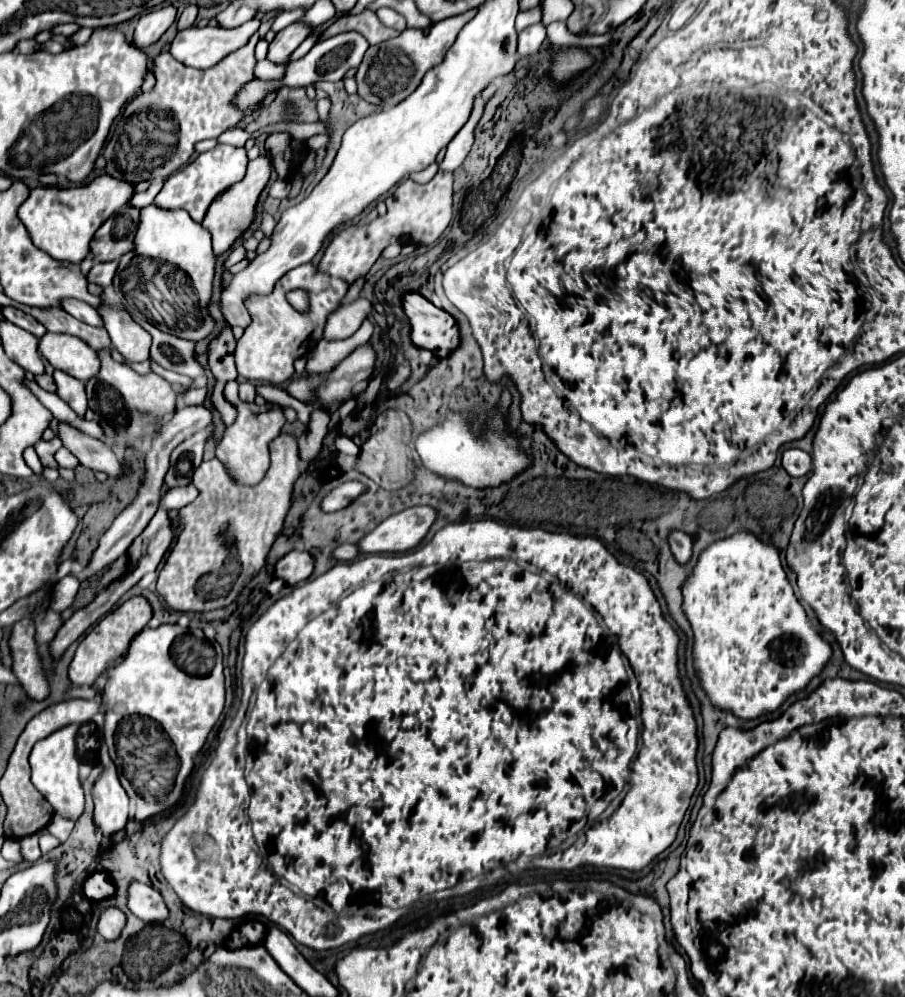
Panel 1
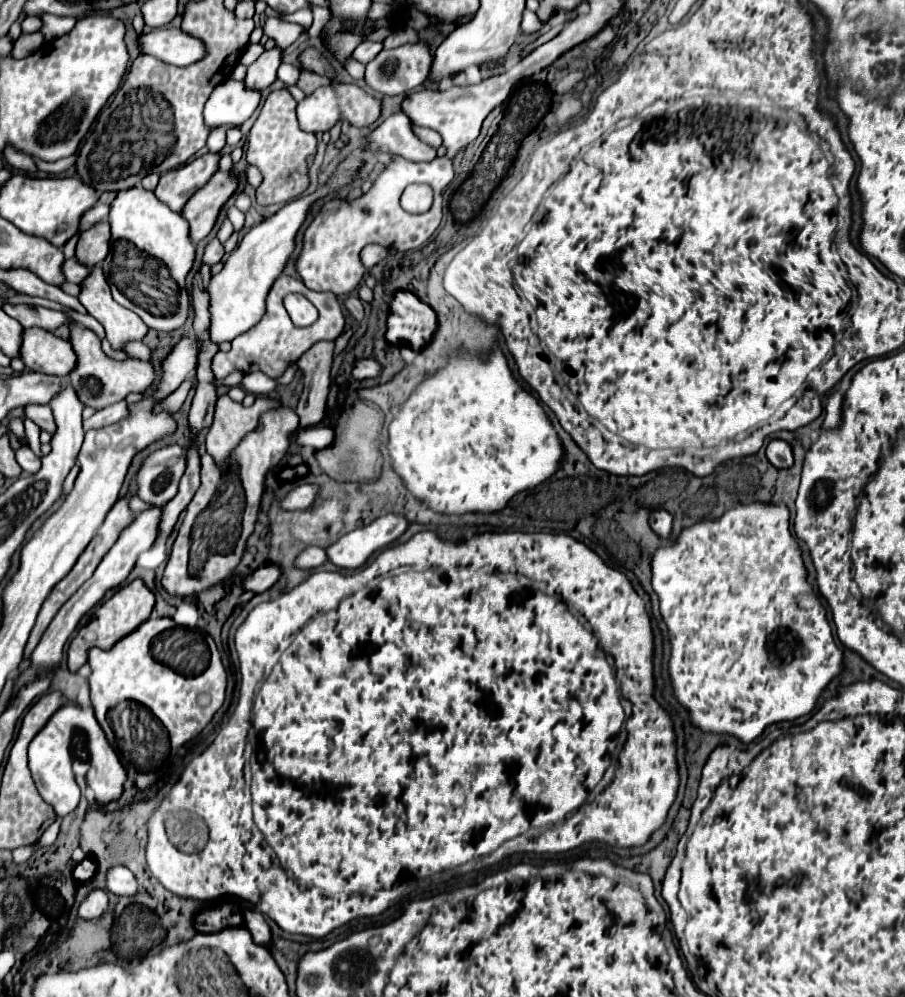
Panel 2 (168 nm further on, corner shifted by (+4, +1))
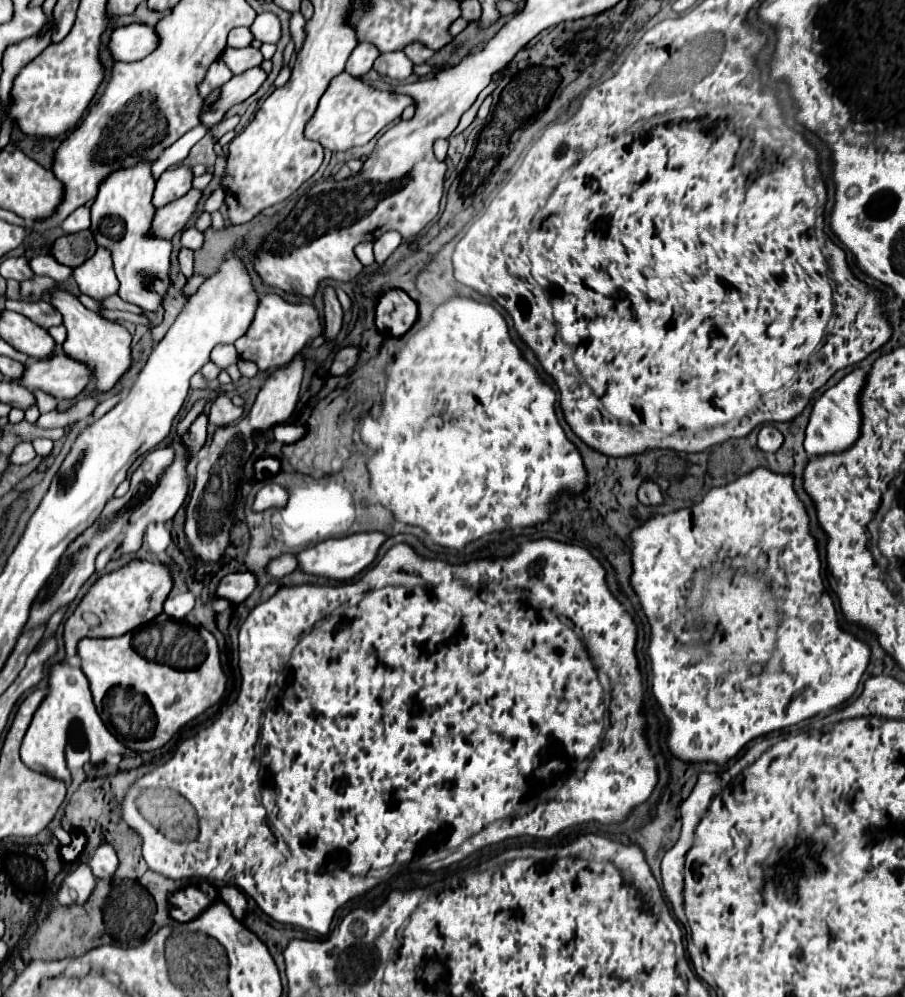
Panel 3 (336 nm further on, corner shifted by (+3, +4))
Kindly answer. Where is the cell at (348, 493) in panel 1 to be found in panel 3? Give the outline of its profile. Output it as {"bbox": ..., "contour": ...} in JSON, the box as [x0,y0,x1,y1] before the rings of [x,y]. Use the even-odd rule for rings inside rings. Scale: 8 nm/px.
{"bbox":[253,483,289,511],"contour":[[[271,483],[271,485],[265,485],[257,497],[255,497],[255,503],[253,503],[253,509],[255,511],[265,511],[265,509],[271,509],[271,507],[285,507],[287,505],[287,499],[289,499],[289,493],[285,487],[277,485],[277,483]]]}

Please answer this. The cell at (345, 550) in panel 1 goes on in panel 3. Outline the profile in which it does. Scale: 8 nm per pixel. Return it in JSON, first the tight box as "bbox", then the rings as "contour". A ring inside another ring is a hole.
{"bbox":[267,553,299,579],"contour":[[[285,553],[285,555],[281,555],[279,559],[273,559],[273,561],[269,563],[269,567],[267,567],[267,569],[269,569],[269,575],[273,575],[275,579],[281,579],[281,577],[285,577],[285,575],[293,573],[297,567],[299,567],[297,555]]]}

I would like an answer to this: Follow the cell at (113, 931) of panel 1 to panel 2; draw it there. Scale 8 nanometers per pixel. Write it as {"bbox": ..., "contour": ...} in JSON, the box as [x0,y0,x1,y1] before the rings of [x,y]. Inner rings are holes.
{"bbox":[78,888,108,920],"contour":[[[96,888],[96,890],[92,890],[92,892],[80,902],[78,914],[80,914],[80,918],[90,920],[90,918],[102,916],[102,914],[106,912],[106,908],[108,908],[108,896],[106,896],[104,890]]]}

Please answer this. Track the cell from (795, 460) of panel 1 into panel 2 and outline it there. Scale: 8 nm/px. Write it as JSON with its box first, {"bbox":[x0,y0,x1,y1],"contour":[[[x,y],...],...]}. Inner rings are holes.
{"bbox":[766,438,794,468],"contour":[[[778,438],[770,440],[770,444],[766,446],[766,458],[768,458],[770,464],[776,466],[776,468],[788,468],[788,466],[792,466],[792,462],[794,462],[790,444],[788,444],[786,440],[778,440]]]}

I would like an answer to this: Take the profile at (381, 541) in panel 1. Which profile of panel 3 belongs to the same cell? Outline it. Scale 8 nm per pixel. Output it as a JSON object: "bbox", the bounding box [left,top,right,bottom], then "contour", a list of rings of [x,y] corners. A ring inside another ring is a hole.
{"bbox":[297,531,387,581],"contour":[[[373,531],[373,533],[355,533],[349,537],[337,537],[337,539],[327,539],[323,543],[317,543],[297,555],[299,559],[299,569],[313,573],[313,575],[323,575],[329,579],[345,581],[353,579],[357,573],[361,573],[365,567],[369,567],[379,551],[379,547],[385,543],[387,535]]]}

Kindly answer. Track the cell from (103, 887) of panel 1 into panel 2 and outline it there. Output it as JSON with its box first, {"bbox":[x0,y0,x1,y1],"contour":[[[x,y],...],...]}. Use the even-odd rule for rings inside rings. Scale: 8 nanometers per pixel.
{"bbox":[74,858,96,882],"contour":[[[84,858],[82,862],[78,862],[76,866],[74,866],[74,878],[78,880],[78,882],[88,882],[92,876],[94,876],[94,872],[96,872],[96,864],[94,864],[94,860],[92,858]]]}

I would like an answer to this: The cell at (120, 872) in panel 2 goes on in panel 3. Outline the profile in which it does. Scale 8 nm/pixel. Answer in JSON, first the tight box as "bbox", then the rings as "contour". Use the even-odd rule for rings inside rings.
{"bbox":[89,845,119,879],"contour":[[[101,845],[95,851],[93,859],[89,861],[89,867],[97,879],[113,879],[115,871],[119,867],[119,859],[115,855],[115,849],[111,845]]]}

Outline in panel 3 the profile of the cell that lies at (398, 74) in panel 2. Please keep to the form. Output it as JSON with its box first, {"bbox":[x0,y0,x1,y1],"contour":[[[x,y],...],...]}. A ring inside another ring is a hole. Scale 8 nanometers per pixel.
{"bbox":[373,51,413,81],"contour":[[[391,51],[379,55],[373,69],[391,81],[405,81],[413,73],[413,63],[403,51]]]}

